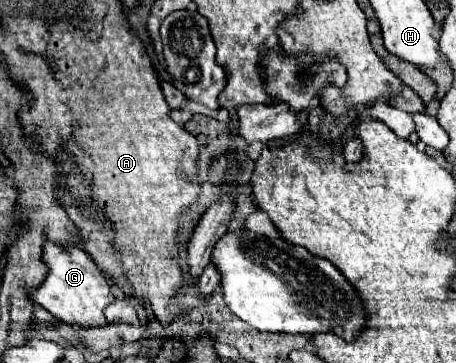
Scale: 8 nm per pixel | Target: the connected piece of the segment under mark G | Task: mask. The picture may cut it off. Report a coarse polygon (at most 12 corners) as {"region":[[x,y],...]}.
{"region":[[45,243],[31,293],[61,323],[105,327],[115,295],[77,245]]}

